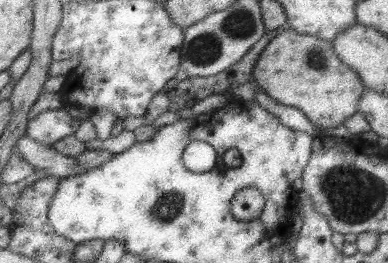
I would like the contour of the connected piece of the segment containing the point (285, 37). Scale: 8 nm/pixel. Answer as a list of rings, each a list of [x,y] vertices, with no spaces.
[[[284,26],[283,31],[280,29],[259,52],[252,80],[278,105],[297,108],[322,130],[337,127],[354,114],[365,89],[358,75],[336,56],[331,43],[323,38],[298,34],[288,26]]]

